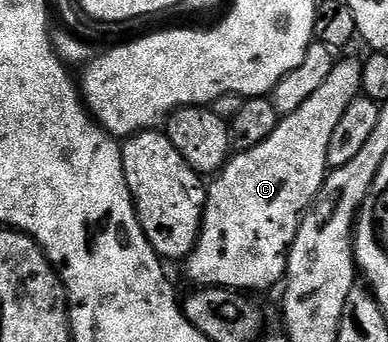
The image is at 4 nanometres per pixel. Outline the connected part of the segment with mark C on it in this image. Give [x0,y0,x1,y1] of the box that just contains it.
[185,58,363,293]

